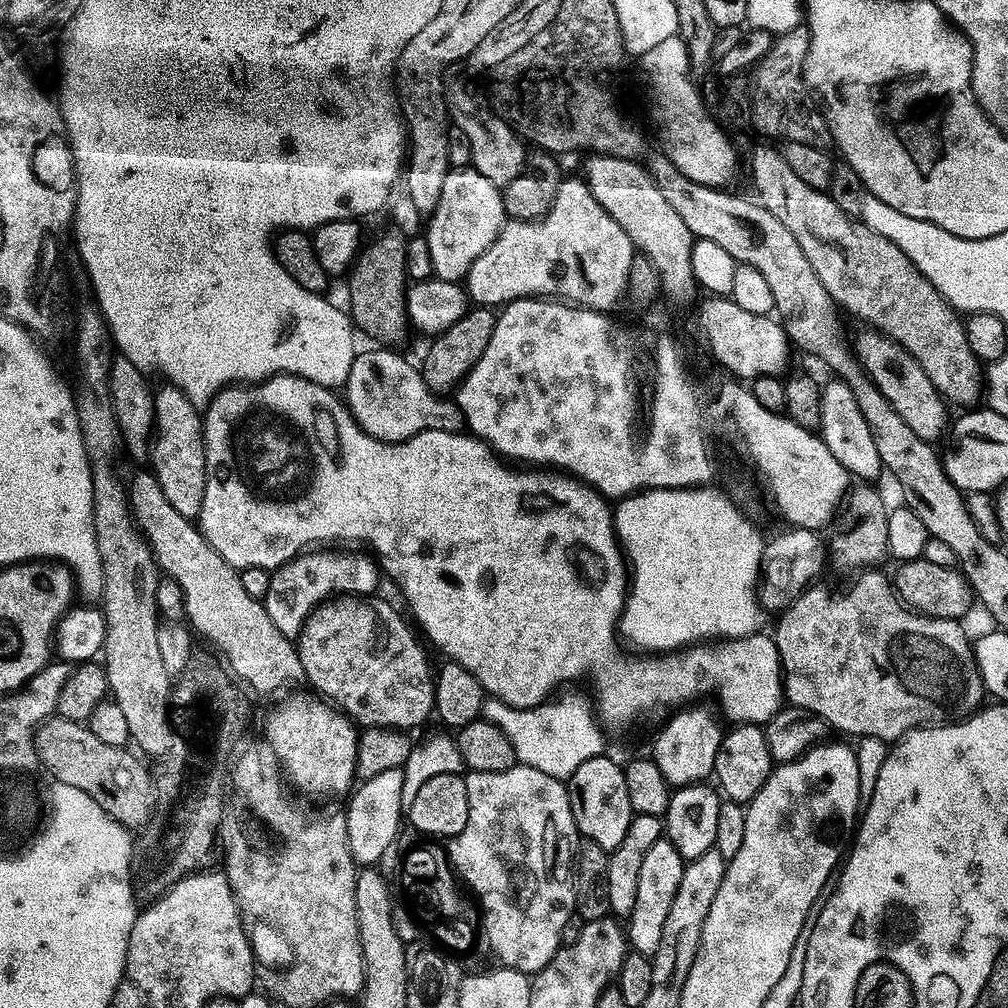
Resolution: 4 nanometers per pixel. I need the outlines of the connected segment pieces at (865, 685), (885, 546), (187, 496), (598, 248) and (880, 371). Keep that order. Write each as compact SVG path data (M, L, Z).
M864 570L859 573L860 576L852 584L852 589L849 592L831 592L828 588L818 588L812 586L806 592L794 601L792 605L786 609L779 617L780 625L774 631L774 639L778 650L780 651L780 663L782 665L782 675L784 678L784 690L786 693L786 700L791 707L800 708L801 711L811 713L818 719L823 720L829 729L837 728L840 732L845 732L848 736L869 736L872 740L892 740L891 742L899 742L908 735L908 726L910 724L896 724L896 714L886 714L880 712L880 674L886 672L888 674L888 662L894 664L894 668L904 668L912 666L912 690L922 694L922 696L932 696L932 698L942 698L948 692L956 698L968 698L968 700L983 701L986 691L984 687L983 678L980 676L980 668L976 663L976 653L974 651L973 641L968 641L966 633L960 629L961 625L955 620L939 620L933 616L922 616L918 612L913 612L911 608L907 608L903 602L900 601L900 596L896 592L893 581L888 580L880 573L880 570Z
M860 482L849 491L841 509L836 514L832 532L832 544L830 540L830 552L844 568L856 568L855 570L864 570L869 566L880 566L884 559L889 559L890 546L890 522L888 521L890 513L889 506L884 505L884 500L880 497L880 492L868 482Z
M169 384L163 387L155 393L155 440L151 443L150 463L170 504L183 517L196 520L205 504L208 485L203 417L184 392Z
M565 179L550 214L543 220L505 223L494 246L468 271L466 291L473 305L493 310L515 300L555 298L608 314L629 295L631 266L637 257L630 235L600 205L587 179Z
M864 330L857 340L854 340L854 351L857 360L864 368L864 373L878 386L882 398L890 402L890 406L918 434L920 440L929 442L943 441L950 428L948 420L949 405L946 403L939 390L926 378L926 370L918 366L918 362L898 342L880 332Z

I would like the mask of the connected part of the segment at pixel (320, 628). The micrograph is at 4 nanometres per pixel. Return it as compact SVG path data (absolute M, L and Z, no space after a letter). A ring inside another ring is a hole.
M379 595L345 596L321 604L313 612L298 637L304 680L312 683L327 703L343 712L361 729L413 730L422 727L428 719L433 719L436 710L434 668L432 672L428 652L424 649L425 641L406 619L405 613L400 613L390 601L380 599Z

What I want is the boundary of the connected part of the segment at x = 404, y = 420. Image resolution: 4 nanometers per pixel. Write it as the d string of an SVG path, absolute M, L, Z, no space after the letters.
M373 348L351 361L344 392L352 416L368 436L385 444L401 444L422 432L461 435L466 429L465 412L454 400L446 402L426 386L421 369L390 348Z

